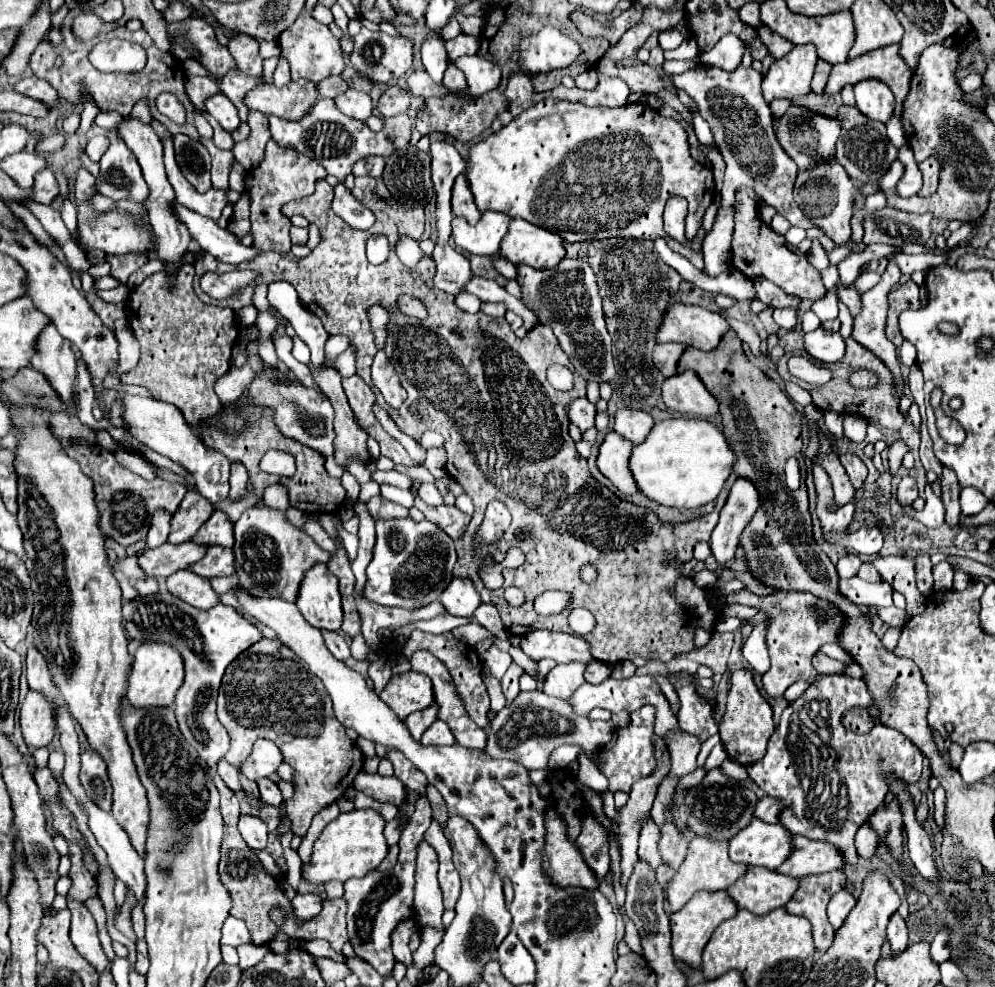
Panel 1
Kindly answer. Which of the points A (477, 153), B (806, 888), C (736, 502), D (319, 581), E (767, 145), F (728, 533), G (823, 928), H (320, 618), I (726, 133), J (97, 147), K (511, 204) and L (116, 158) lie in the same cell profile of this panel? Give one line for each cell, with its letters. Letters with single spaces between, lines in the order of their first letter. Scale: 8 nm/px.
A K
B G
C F
D H
E I
J
L

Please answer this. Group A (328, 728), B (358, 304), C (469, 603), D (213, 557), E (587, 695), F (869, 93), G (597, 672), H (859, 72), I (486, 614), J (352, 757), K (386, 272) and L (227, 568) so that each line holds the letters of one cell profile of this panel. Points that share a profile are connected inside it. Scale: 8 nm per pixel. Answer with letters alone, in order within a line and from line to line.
A J
B K
C
D L
E
F
G
H
I

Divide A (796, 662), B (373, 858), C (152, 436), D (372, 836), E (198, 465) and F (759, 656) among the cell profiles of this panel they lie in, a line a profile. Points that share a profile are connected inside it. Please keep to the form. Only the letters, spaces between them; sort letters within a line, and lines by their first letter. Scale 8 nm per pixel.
A
B D
C E
F

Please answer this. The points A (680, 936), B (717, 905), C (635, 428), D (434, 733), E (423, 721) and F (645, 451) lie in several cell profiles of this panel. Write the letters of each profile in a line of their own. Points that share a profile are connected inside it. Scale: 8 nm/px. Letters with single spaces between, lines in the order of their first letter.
A B
C
D
E
F

